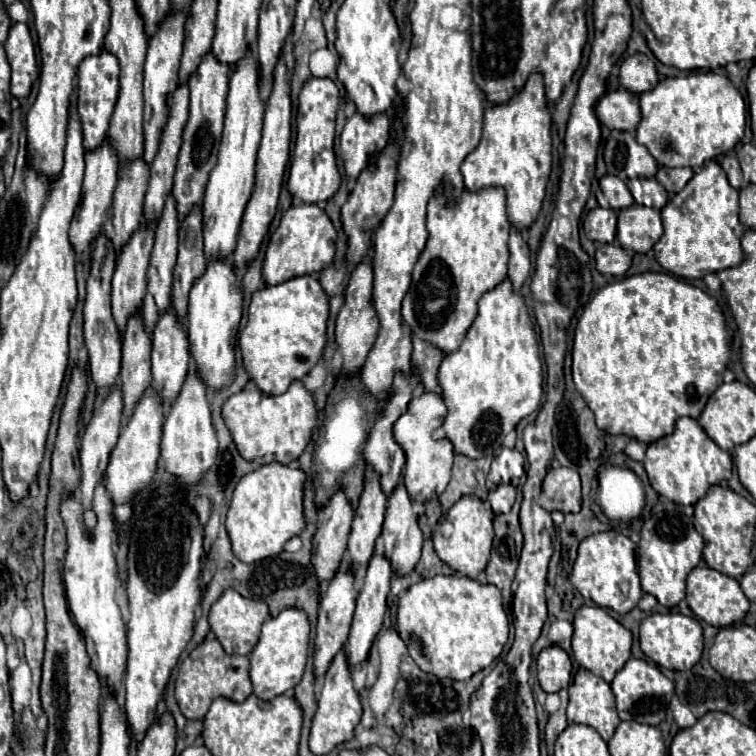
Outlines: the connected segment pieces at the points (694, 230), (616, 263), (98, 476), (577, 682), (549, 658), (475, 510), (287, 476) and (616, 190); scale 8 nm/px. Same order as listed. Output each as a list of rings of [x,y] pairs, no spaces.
[[[709,161],[693,175],[685,189],[661,209],[665,233],[653,247],[659,265],[685,279],[701,279],[709,273],[737,267],[743,261],[739,237],[745,233],[737,213],[739,191],[729,185],[721,165],[717,161]]]
[[[609,243],[609,245],[601,245],[597,249],[595,263],[597,263],[597,271],[603,275],[623,277],[627,273],[627,269],[631,267],[631,257],[619,245]]]
[[[113,387],[111,393],[97,405],[95,415],[93,415],[91,423],[87,425],[87,431],[81,439],[81,453],[79,453],[79,459],[81,459],[81,505],[83,505],[85,529],[89,531],[89,537],[91,537],[95,523],[97,523],[97,517],[91,509],[93,491],[103,481],[103,475],[105,475],[105,469],[107,469],[107,463],[109,463],[109,455],[111,455],[113,447],[117,445],[117,435],[119,435],[119,429],[121,429],[121,417],[123,417],[121,391],[119,391],[119,387]]]
[[[581,667],[569,687],[567,719],[569,723],[583,723],[597,729],[597,733],[609,741],[621,723],[611,685]]]
[[[551,645],[539,653],[537,675],[539,685],[545,693],[557,693],[563,687],[567,687],[571,681],[569,671],[571,671],[571,659],[561,647]]]
[[[463,495],[437,523],[433,529],[433,543],[439,559],[447,563],[453,571],[459,571],[471,579],[477,577],[479,571],[485,569],[485,563],[489,561],[491,553],[491,541],[493,541],[493,513],[487,509],[487,505],[477,499],[475,495]]]
[[[269,463],[247,473],[235,487],[229,513],[227,533],[233,545],[233,555],[243,563],[255,563],[267,557],[277,557],[283,545],[305,529],[303,491],[307,475],[301,469]]]
[[[605,175],[599,179],[599,185],[601,185],[603,195],[609,201],[611,209],[623,209],[623,207],[633,205],[633,195],[631,195],[626,183],[621,181],[619,177]]]

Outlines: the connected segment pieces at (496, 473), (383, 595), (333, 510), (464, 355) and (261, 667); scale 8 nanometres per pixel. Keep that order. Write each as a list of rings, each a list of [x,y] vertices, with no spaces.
[[[501,449],[495,455],[493,463],[491,463],[489,481],[493,481],[493,483],[509,483],[509,485],[517,487],[523,473],[525,473],[523,455],[519,451],[515,451],[515,449]]]
[[[375,553],[375,555],[371,557],[371,561],[369,561],[367,575],[365,575],[361,593],[359,593],[359,597],[357,597],[357,607],[355,607],[355,615],[353,615],[353,623],[351,623],[351,633],[349,633],[349,641],[347,641],[347,645],[345,645],[345,651],[347,651],[347,657],[349,657],[349,663],[351,663],[351,665],[361,663],[361,661],[367,661],[367,657],[369,657],[371,643],[373,643],[377,631],[381,629],[385,611],[387,611],[385,599],[387,599],[387,593],[389,593],[391,575],[393,575],[393,569],[391,569],[389,559],[385,559],[383,553]]]
[[[337,489],[329,503],[325,505],[325,511],[321,515],[315,539],[313,539],[313,565],[317,571],[319,581],[329,581],[347,549],[347,539],[351,531],[353,521],[353,507],[345,495],[343,489]]]
[[[509,277],[479,299],[479,313],[473,325],[469,327],[463,343],[459,345],[457,351],[447,353],[441,363],[439,385],[443,387],[443,401],[449,413],[445,417],[445,423],[439,427],[439,431],[435,431],[435,439],[441,437],[451,439],[455,451],[471,459],[495,455],[501,449],[505,435],[511,429],[515,429],[515,425],[523,417],[539,409],[541,395],[543,395],[543,371],[539,359],[539,345],[537,345],[533,323],[529,319],[525,297],[513,291]]]
[[[289,607],[283,609],[277,617],[269,617],[263,623],[259,643],[251,651],[251,681],[253,681],[253,693],[263,699],[271,701],[277,695],[289,693],[303,677],[305,665],[307,665],[307,649],[309,649],[309,617],[305,611]]]

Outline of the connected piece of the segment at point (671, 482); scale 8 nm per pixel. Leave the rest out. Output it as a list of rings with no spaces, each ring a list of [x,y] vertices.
[[[681,417],[677,419],[675,431],[671,435],[665,435],[649,445],[643,467],[653,489],[659,495],[681,505],[695,505],[699,499],[705,497],[711,485],[723,483],[731,477],[733,461],[727,451],[717,447],[717,443],[713,443],[713,439],[705,435],[703,427],[695,419]]]

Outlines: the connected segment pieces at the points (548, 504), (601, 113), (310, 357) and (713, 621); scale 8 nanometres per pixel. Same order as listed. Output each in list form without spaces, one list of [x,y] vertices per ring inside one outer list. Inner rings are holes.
[[[569,467],[549,469],[549,473],[543,481],[543,491],[541,491],[539,503],[547,511],[579,513],[579,509],[581,509],[579,473]]]
[[[623,87],[603,95],[597,103],[597,117],[609,129],[635,131],[641,121],[639,95],[625,91]]]
[[[293,277],[279,285],[255,291],[249,305],[249,321],[239,333],[243,365],[257,387],[267,395],[281,395],[289,385],[307,375],[327,341],[329,297],[317,277]]]
[[[697,565],[689,575],[687,575],[687,605],[691,607],[691,611],[703,619],[705,623],[713,625],[713,627],[729,627],[735,625],[739,621],[743,621],[743,617],[749,611],[749,599],[745,597],[745,593],[741,591],[737,579],[723,575],[707,565]]]

